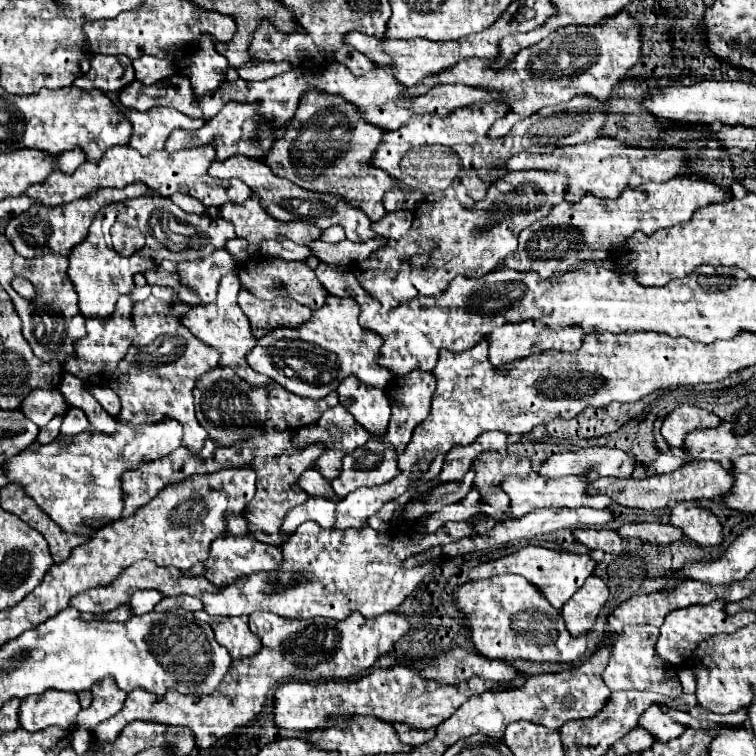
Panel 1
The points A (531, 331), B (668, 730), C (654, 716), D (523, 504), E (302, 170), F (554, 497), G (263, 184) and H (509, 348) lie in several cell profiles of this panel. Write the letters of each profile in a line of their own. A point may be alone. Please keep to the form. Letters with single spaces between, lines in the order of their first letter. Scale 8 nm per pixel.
A H
B C
D F
E
G

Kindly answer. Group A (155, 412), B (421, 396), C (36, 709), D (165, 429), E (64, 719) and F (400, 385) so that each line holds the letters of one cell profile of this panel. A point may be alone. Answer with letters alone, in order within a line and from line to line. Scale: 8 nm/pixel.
A
B F
C E
D

